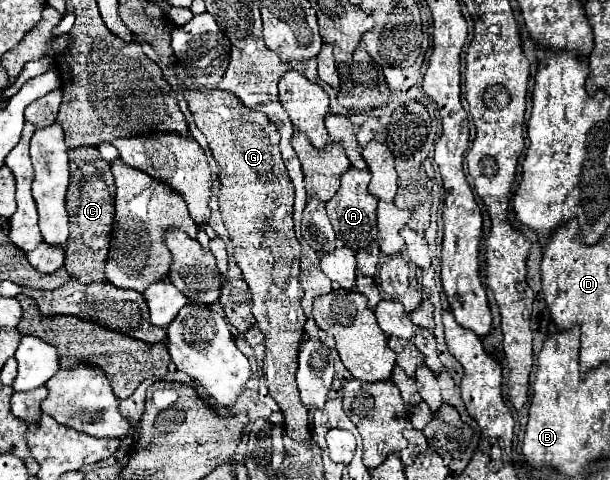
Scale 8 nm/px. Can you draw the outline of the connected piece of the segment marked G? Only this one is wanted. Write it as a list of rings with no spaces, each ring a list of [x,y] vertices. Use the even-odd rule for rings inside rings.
[[[215,89],[213,93],[197,93],[187,91],[185,99],[189,103],[189,109],[193,113],[195,125],[205,133],[207,143],[211,147],[211,153],[215,161],[219,163],[219,179],[221,179],[221,193],[219,193],[219,205],[221,215],[225,221],[225,227],[229,229],[231,241],[233,241],[233,255],[237,265],[243,271],[243,279],[249,285],[253,293],[253,315],[257,321],[257,327],[265,335],[265,357],[263,357],[263,377],[267,383],[267,389],[271,397],[277,401],[285,415],[285,431],[295,439],[303,441],[309,437],[309,411],[305,405],[301,405],[299,389],[295,381],[297,373],[297,353],[299,343],[303,341],[303,325],[305,325],[305,313],[301,307],[303,289],[299,283],[299,255],[301,245],[293,231],[293,185],[287,175],[285,163],[279,153],[279,131],[271,127],[271,121],[263,117],[261,113],[255,113],[247,109],[233,93]]]

